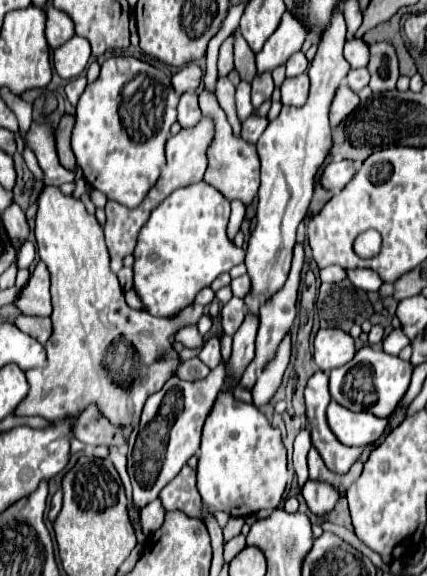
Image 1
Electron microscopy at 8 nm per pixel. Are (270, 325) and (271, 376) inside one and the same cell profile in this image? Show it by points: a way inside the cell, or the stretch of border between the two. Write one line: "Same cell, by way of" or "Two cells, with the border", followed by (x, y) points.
Two cells, with the border (251, 391), (257, 376), (268, 365), (269, 360), (273, 358), (274, 353), (277, 351), (281, 340), (290, 331)

